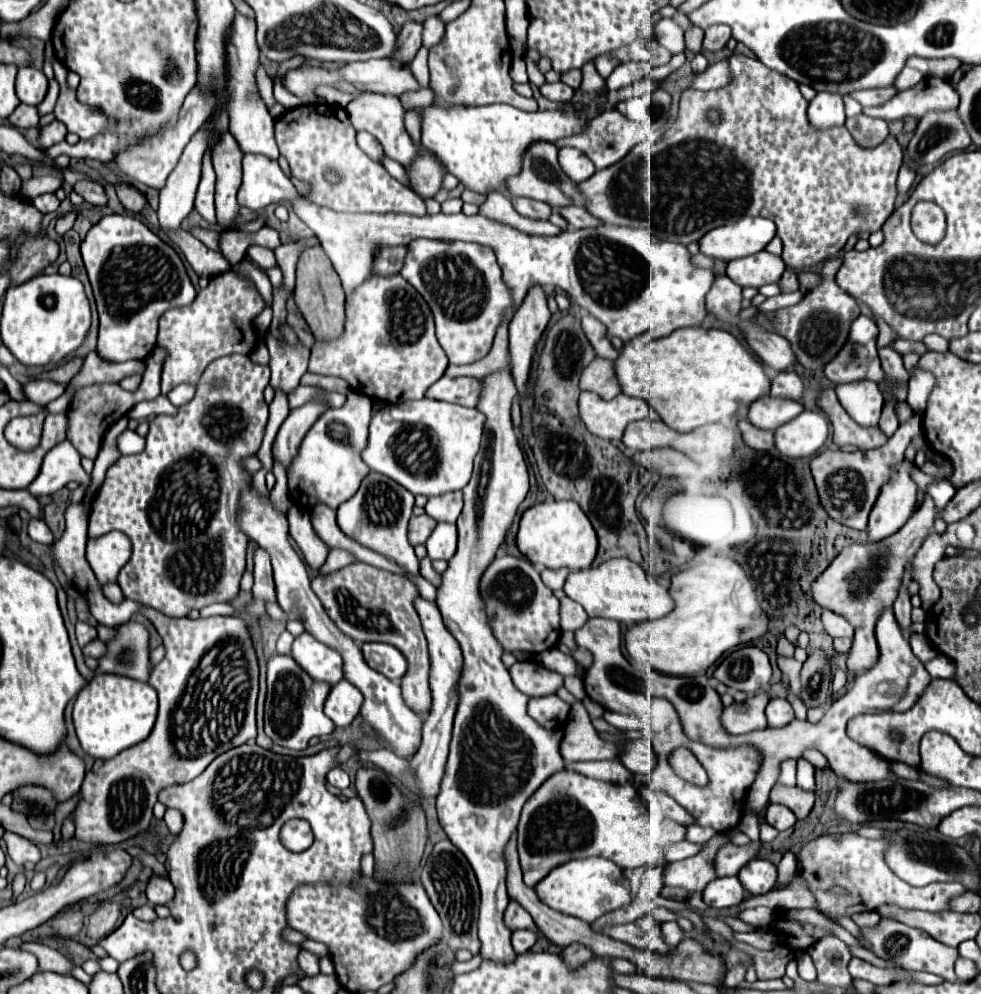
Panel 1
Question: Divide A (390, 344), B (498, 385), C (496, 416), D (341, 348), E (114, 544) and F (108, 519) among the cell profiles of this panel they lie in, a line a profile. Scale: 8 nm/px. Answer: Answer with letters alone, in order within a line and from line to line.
A D
B C
E
F

